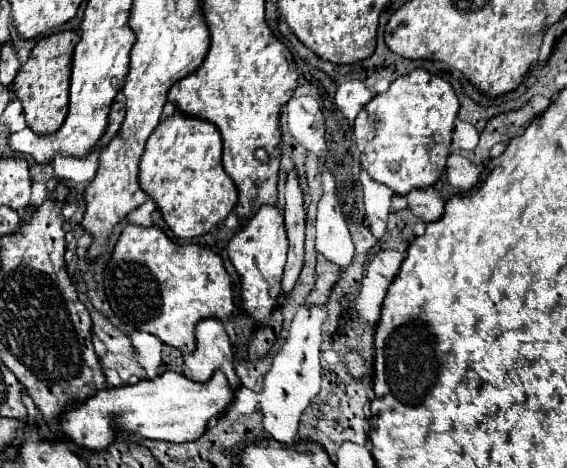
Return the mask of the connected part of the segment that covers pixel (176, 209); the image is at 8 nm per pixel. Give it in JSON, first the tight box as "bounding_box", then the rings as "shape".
{"bounding_box":[139,112,237,238],"shape":[[[181,112],[161,120],[161,124],[149,136],[139,162],[139,182],[141,188],[155,200],[163,220],[177,238],[195,238],[207,234],[213,226],[221,226],[237,204],[237,188],[221,166],[221,134],[217,126]]]}

